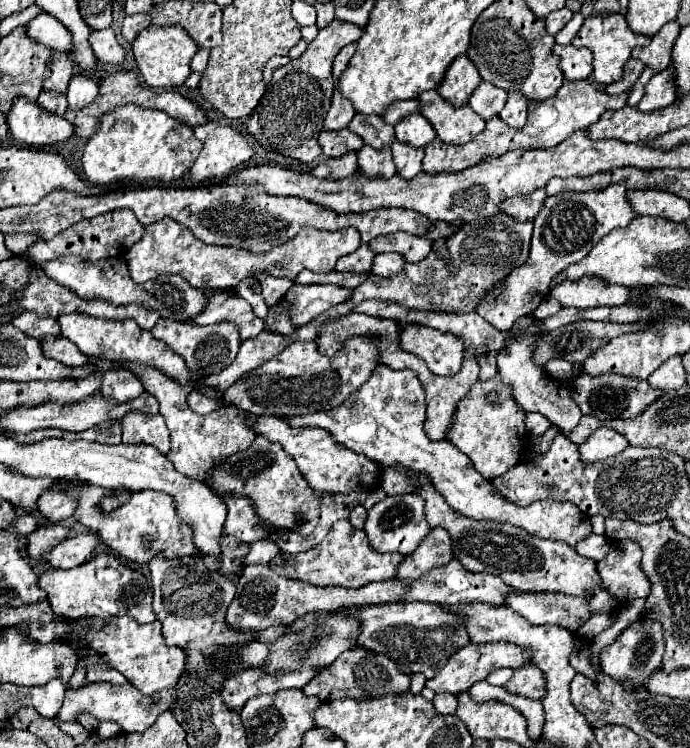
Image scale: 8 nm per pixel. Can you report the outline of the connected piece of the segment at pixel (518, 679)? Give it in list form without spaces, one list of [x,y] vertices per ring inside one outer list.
[[[532,663],[522,665],[514,669],[512,681],[504,685],[504,689],[512,695],[522,695],[528,699],[540,699],[544,695],[544,677],[540,669],[536,669]]]

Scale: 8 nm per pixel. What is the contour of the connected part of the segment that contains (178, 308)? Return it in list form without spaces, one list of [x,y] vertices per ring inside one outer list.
[[[60,257],[58,261],[50,261],[50,265],[44,265],[44,273],[56,283],[74,291],[82,299],[102,299],[110,305],[140,305],[148,311],[160,313],[162,319],[172,319],[180,323],[192,321],[196,315],[200,315],[208,305],[210,293],[238,295],[236,289],[196,289],[188,281],[176,275],[160,275],[144,285],[136,285],[130,279],[128,267],[122,257],[104,259],[98,261],[96,265],[84,265],[82,261],[76,261],[76,257]]]

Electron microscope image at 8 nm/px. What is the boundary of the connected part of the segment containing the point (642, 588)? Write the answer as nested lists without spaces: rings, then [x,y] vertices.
[[[616,541],[610,545],[608,555],[598,561],[598,573],[604,587],[622,603],[638,597],[648,597],[650,581],[640,567],[640,547],[632,541]]]

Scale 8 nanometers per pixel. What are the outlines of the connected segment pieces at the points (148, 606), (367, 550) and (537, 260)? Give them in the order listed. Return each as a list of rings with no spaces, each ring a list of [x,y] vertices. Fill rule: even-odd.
[[[100,551],[82,565],[74,569],[54,569],[46,571],[38,577],[38,587],[46,591],[48,601],[56,613],[64,613],[64,617],[112,617],[112,615],[128,615],[138,623],[150,623],[156,619],[152,611],[152,591],[148,587],[146,577],[124,565],[116,555],[108,551]]]
[[[340,519],[336,521],[336,525],[332,525],[332,529],[328,531],[328,535],[324,537],[320,545],[298,555],[280,553],[268,563],[268,567],[282,577],[298,579],[298,581],[318,585],[318,587],[364,587],[374,581],[392,579],[396,573],[396,565],[402,559],[404,557],[396,557],[394,553],[390,555],[376,553],[368,545],[364,531],[358,531],[346,519]]]
[[[610,185],[604,191],[592,193],[558,193],[546,197],[544,209],[534,219],[534,235],[526,263],[504,279],[504,297],[500,297],[500,301],[488,301],[488,305],[482,301],[476,311],[490,325],[496,325],[496,329],[510,329],[516,319],[532,315],[540,301],[548,297],[550,281],[560,269],[586,257],[602,237],[614,229],[628,227],[636,217],[638,213],[632,209],[624,185]]]

